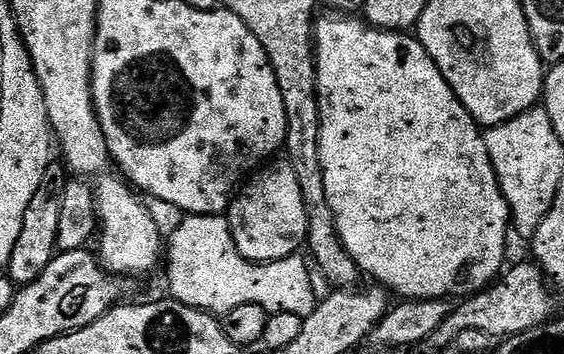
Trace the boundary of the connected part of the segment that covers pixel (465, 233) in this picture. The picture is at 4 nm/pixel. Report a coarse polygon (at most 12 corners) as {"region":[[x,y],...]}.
{"region":[[316,23],[343,248],[398,299],[502,273],[482,127],[416,37]]}

